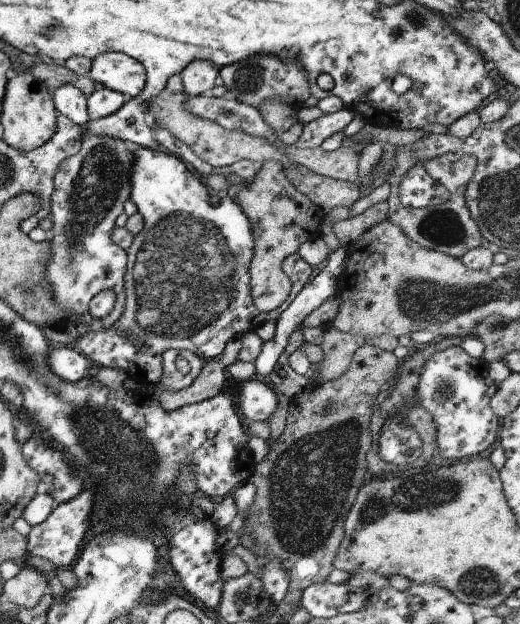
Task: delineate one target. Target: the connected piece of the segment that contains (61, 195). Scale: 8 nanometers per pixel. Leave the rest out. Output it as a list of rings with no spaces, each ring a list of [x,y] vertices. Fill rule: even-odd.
[[[86,132],[86,135],[82,139],[82,149],[77,155],[73,157],[67,158],[66,160],[62,161],[61,167],[58,169],[57,175],[54,177],[54,193],[52,197],[52,205],[51,205],[51,212],[49,219],[52,221],[53,226],[50,229],[49,237],[47,242],[50,243],[50,261],[49,264],[46,265],[46,273],[49,275],[50,285],[53,286],[53,293],[54,293],[54,301],[58,303],[59,306],[62,307],[63,310],[67,312],[72,312],[75,316],[78,316],[76,319],[77,325],[79,323],[85,323],[88,325],[88,329],[91,331],[101,331],[101,330],[108,330],[110,327],[113,327],[113,324],[121,317],[121,312],[125,309],[126,306],[126,284],[125,284],[125,277],[126,277],[126,269],[127,269],[127,262],[128,262],[128,255],[126,250],[122,248],[118,243],[113,240],[113,233],[115,229],[115,219],[123,213],[123,203],[130,199],[131,193],[131,175],[133,175],[133,167],[134,161],[137,159],[137,149],[139,147],[127,147],[123,141],[120,139],[115,139],[112,137],[103,137],[98,135],[93,135]],[[104,289],[111,289],[117,295],[117,302],[115,304],[114,310],[104,319],[95,320],[89,314],[89,301],[97,295],[100,291]]]

